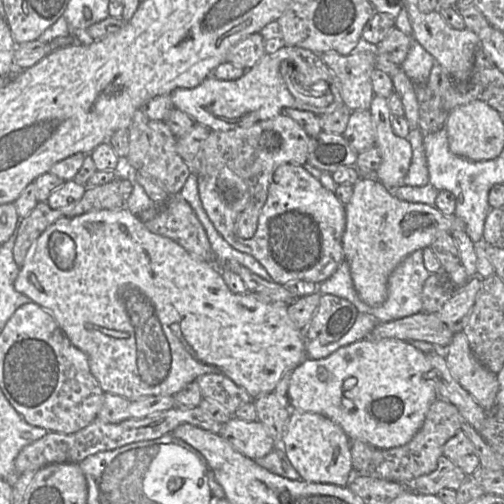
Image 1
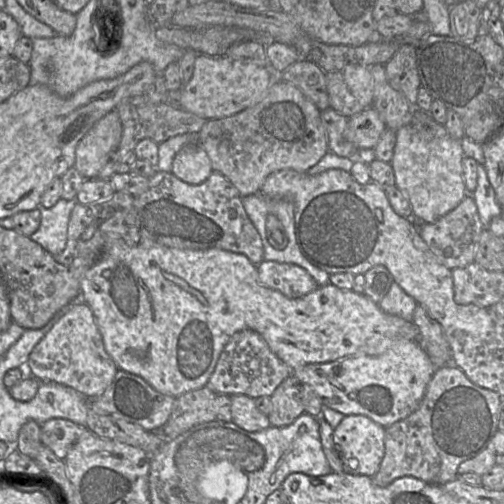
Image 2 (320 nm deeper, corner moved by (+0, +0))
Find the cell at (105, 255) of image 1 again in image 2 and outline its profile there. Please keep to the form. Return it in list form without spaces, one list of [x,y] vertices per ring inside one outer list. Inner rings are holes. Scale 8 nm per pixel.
[[[139,243],[135,246],[126,244],[107,244],[97,262],[85,273],[81,281],[81,295],[94,315],[97,327],[101,333],[104,347],[113,359],[119,370],[137,375],[148,382],[155,390],[174,398],[207,385],[217,361],[224,347],[232,336],[242,330],[250,329],[259,333],[269,348],[292,370],[310,363],[326,363],[342,359],[346,356],[379,356],[385,353],[396,341],[410,339],[418,341],[418,330],[412,321],[390,315],[381,310],[378,303],[373,302],[363,293],[352,289],[341,289],[330,283],[321,285],[314,291],[299,297],[287,298],[278,290],[262,285],[258,278],[257,266],[245,255],[227,250],[210,249],[182,249],[154,243]]]

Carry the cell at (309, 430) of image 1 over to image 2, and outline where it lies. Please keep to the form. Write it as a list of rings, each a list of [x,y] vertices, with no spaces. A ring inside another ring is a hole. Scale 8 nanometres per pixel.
[[[347,415],[334,428],[333,442],[344,473],[373,477],[385,452],[385,428],[362,415]]]

